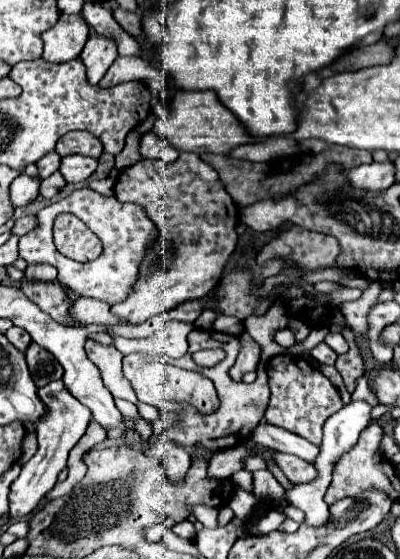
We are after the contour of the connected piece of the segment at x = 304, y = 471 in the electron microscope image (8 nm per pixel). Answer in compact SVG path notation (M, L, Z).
M272 453L272 459L276 461L276 465L282 469L282 473L292 481L292 483L308 483L316 477L316 469L312 463L296 457L296 455L288 455L288 453Z

